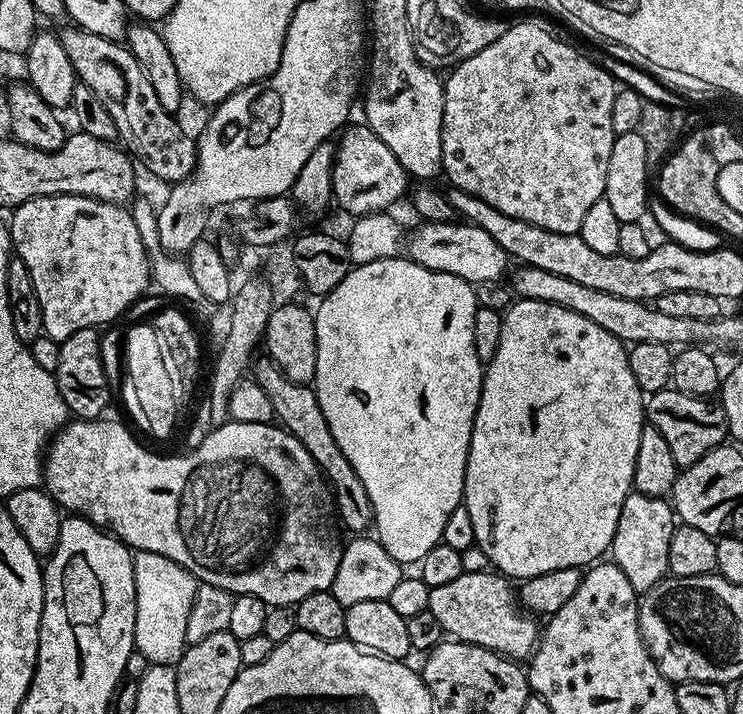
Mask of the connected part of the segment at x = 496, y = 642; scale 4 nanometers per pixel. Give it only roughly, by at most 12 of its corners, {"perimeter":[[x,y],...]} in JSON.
{"perimeter":[[465,570],[430,588],[427,611],[449,637],[517,662],[538,624],[513,581]]}

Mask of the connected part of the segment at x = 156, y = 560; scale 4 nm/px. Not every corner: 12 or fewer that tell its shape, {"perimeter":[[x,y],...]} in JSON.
{"perimeter":[[136,552],[134,648],[176,665],[198,581]]}

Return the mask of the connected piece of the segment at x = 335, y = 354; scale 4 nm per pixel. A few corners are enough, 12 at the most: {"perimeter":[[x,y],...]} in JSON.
{"perimeter":[[399,255],[319,301],[318,406],[401,566],[464,499],[477,289]]}

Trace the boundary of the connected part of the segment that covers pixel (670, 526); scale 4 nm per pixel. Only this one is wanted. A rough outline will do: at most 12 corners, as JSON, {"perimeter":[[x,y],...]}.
{"perimeter":[[633,490],[610,556],[638,594],[669,575],[678,517]]}

